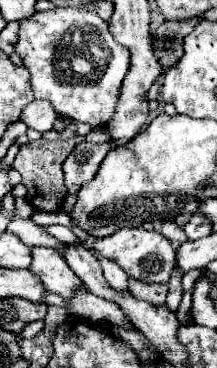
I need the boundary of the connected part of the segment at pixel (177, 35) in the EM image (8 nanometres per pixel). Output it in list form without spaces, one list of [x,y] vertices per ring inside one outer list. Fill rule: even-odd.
[[[201,18],[161,22],[161,26],[155,30],[155,44],[153,44],[153,52],[157,62],[161,64],[161,70],[167,70],[171,68],[171,64],[179,62],[179,56],[183,56],[183,40],[187,34],[193,32],[193,28],[199,22]]]

